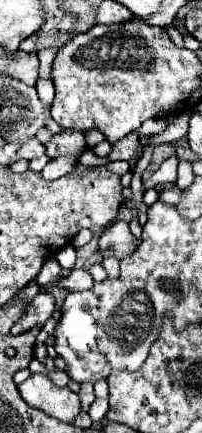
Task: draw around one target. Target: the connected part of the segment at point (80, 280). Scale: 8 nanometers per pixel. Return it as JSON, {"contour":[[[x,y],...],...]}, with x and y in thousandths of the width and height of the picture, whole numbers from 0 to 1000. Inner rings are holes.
{"contour":[[[371,619],[322,642],[292,642],[282,661],[322,665],[332,674],[391,674],[391,670],[450,670],[460,665],[460,647],[450,647],[450,633],[431,624]]]}

